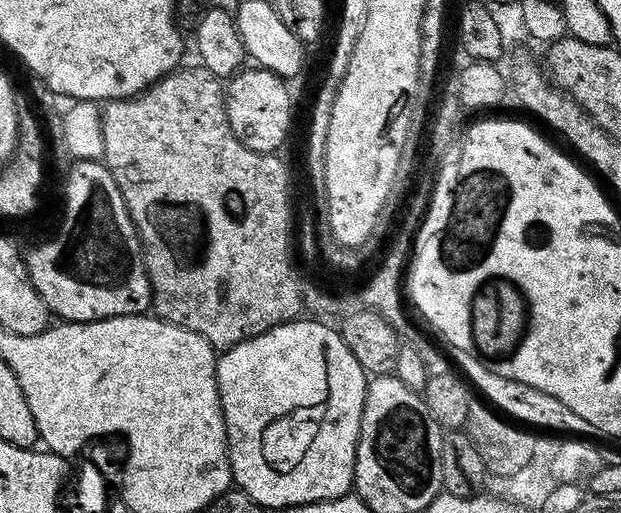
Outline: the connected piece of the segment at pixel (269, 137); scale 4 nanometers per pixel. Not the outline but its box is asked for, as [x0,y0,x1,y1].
[226,66,292,153]

